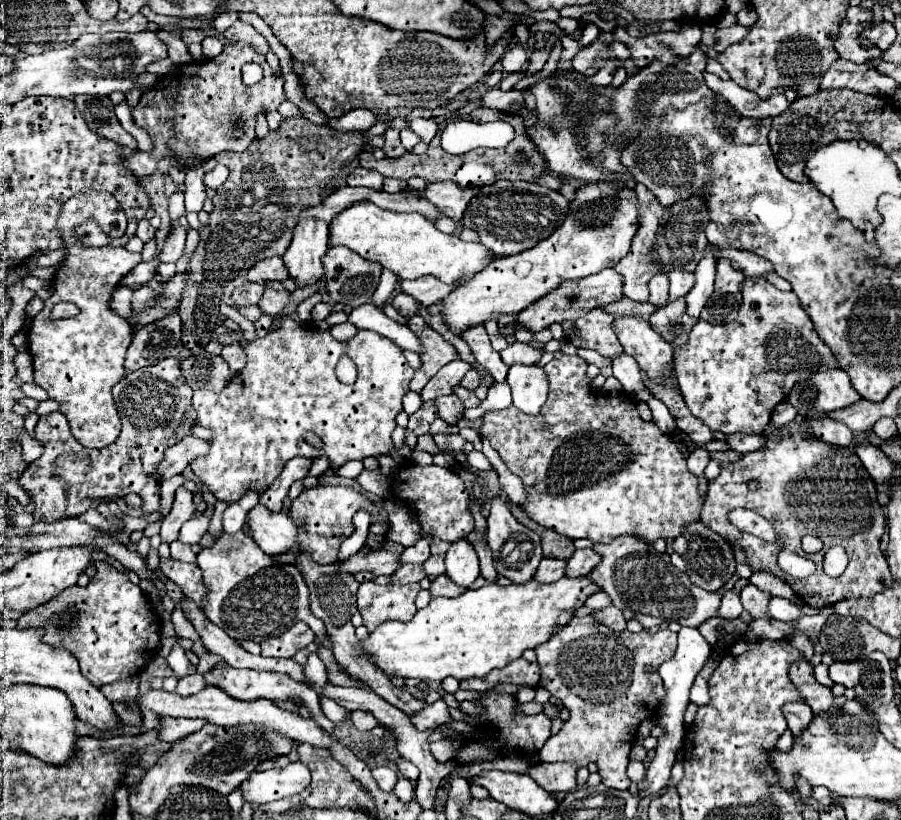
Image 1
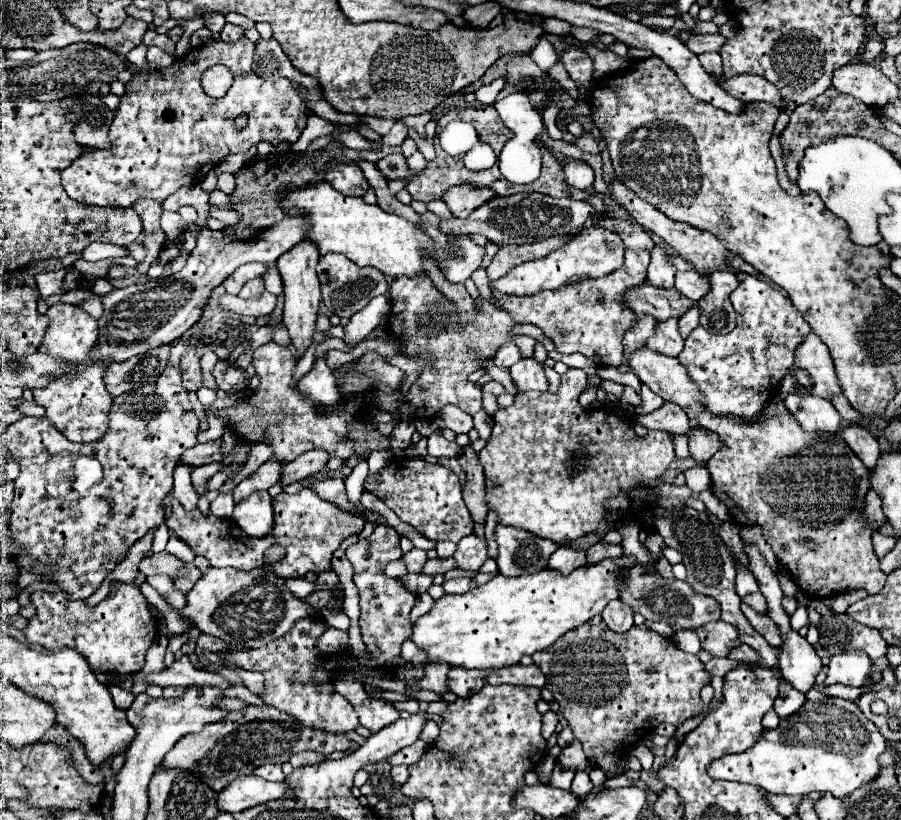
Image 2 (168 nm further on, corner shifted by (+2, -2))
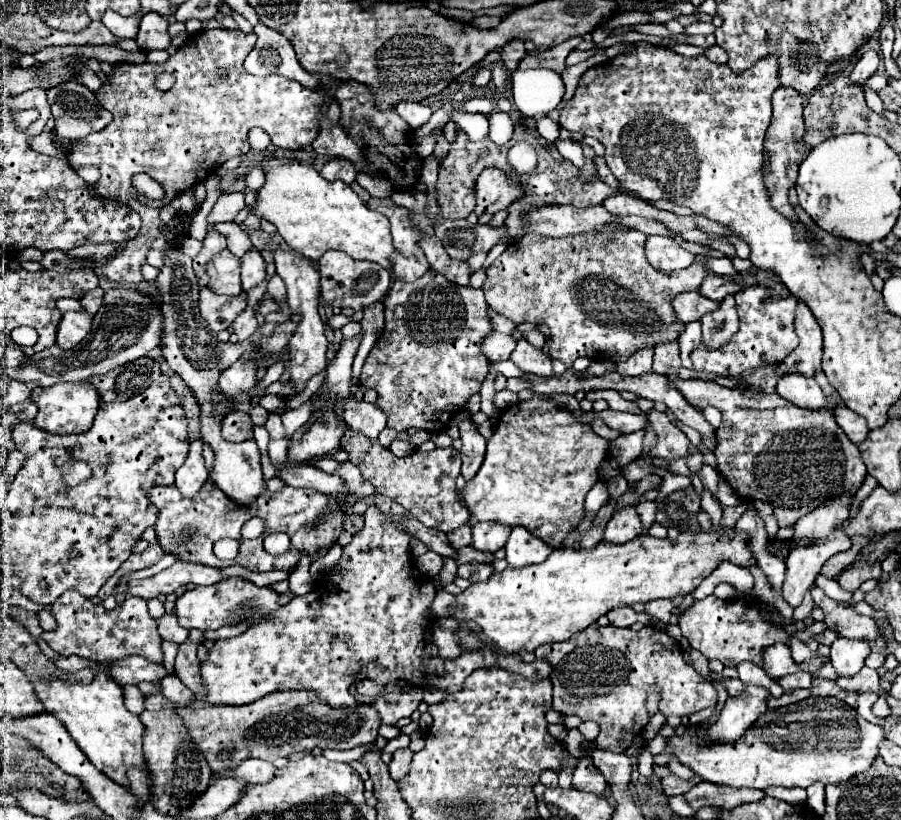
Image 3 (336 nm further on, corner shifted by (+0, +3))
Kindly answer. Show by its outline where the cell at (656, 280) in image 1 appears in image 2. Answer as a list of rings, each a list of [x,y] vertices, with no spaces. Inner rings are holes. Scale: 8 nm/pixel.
[[[657,244],[651,250],[651,264],[647,268],[647,282],[657,288],[673,288],[673,276],[675,276],[675,266],[667,260],[667,250]]]

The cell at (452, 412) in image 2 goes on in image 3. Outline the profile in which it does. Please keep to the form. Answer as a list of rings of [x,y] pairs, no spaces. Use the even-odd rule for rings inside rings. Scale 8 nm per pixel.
[[[465,419],[459,423],[461,429],[461,459],[463,459],[463,467],[461,467],[461,475],[465,477],[465,481],[473,479],[473,475],[479,471],[483,457],[485,457],[485,437],[479,435],[477,427],[473,421]]]

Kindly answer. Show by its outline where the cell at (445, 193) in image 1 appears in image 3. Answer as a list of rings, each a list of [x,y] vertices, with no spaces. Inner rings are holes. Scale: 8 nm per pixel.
[[[485,169],[477,179],[477,205],[475,213],[481,215],[483,211],[497,213],[501,209],[507,209],[513,201],[519,201],[525,197],[525,189],[519,183],[517,177],[509,177],[501,169]]]

